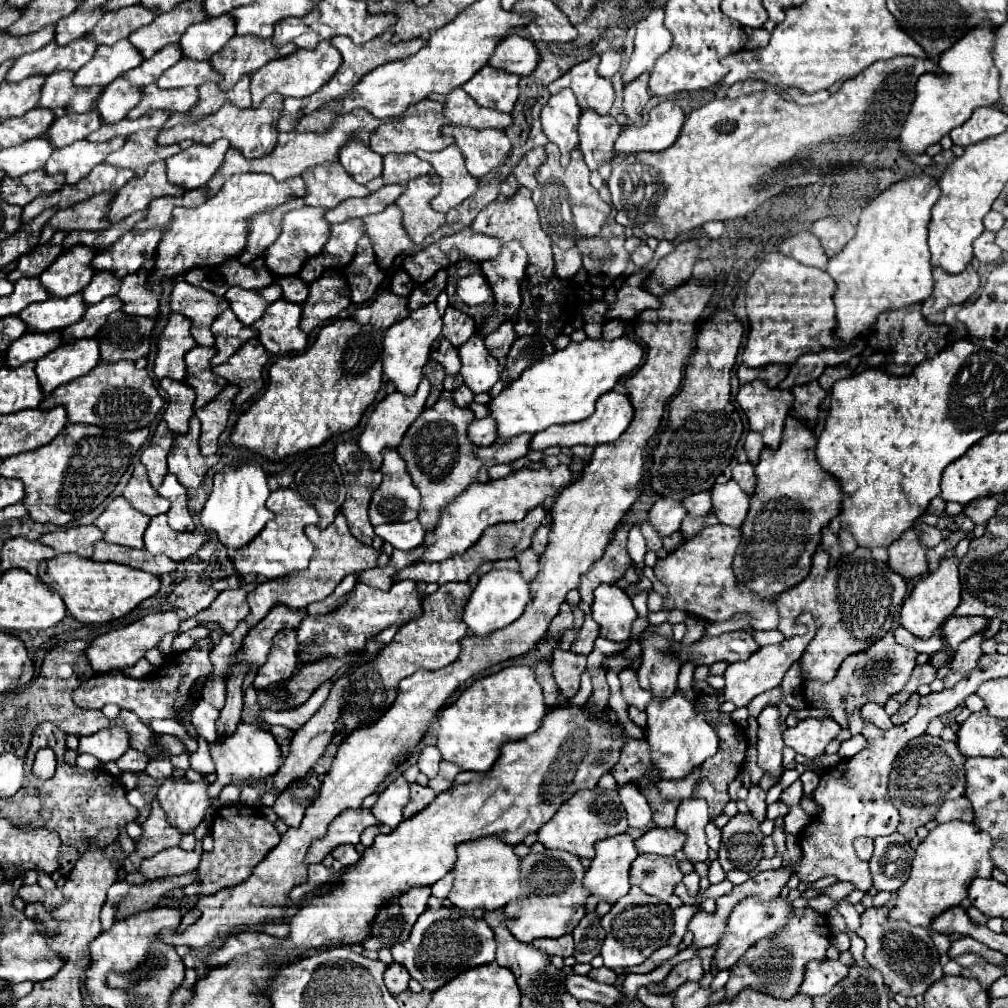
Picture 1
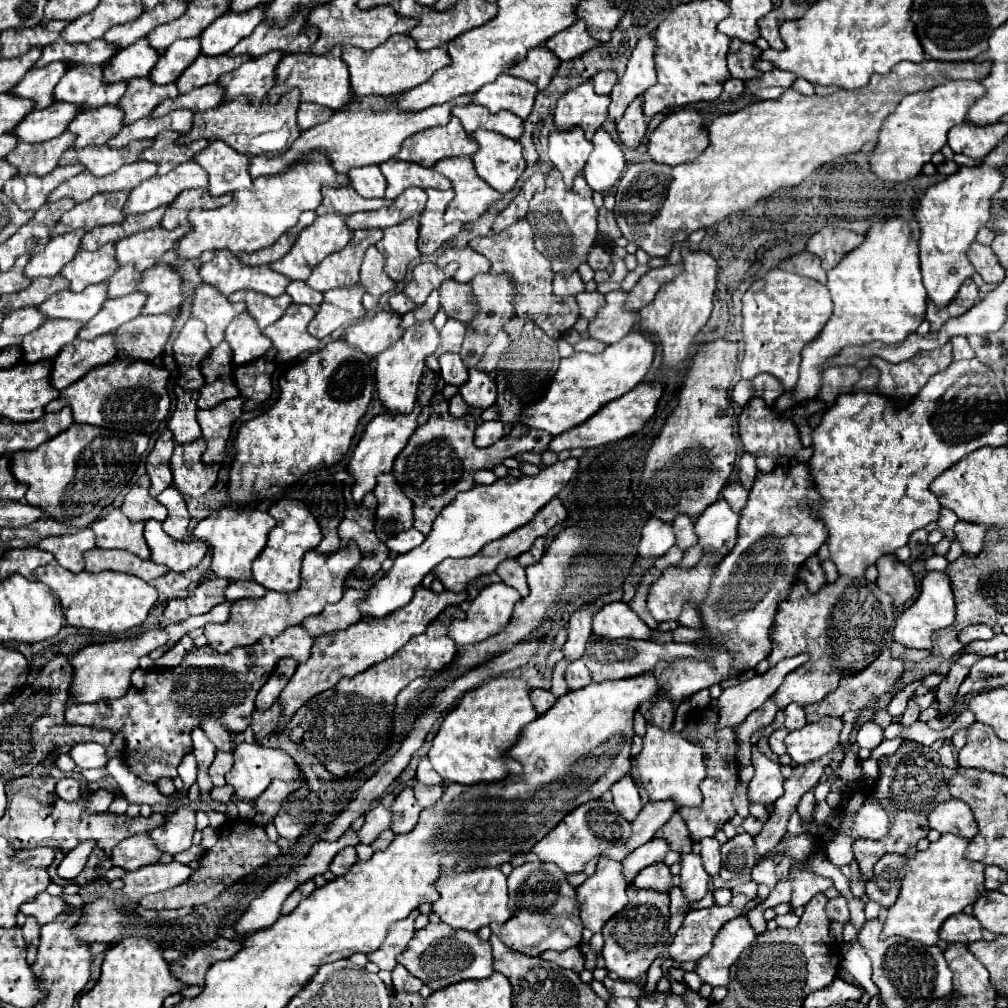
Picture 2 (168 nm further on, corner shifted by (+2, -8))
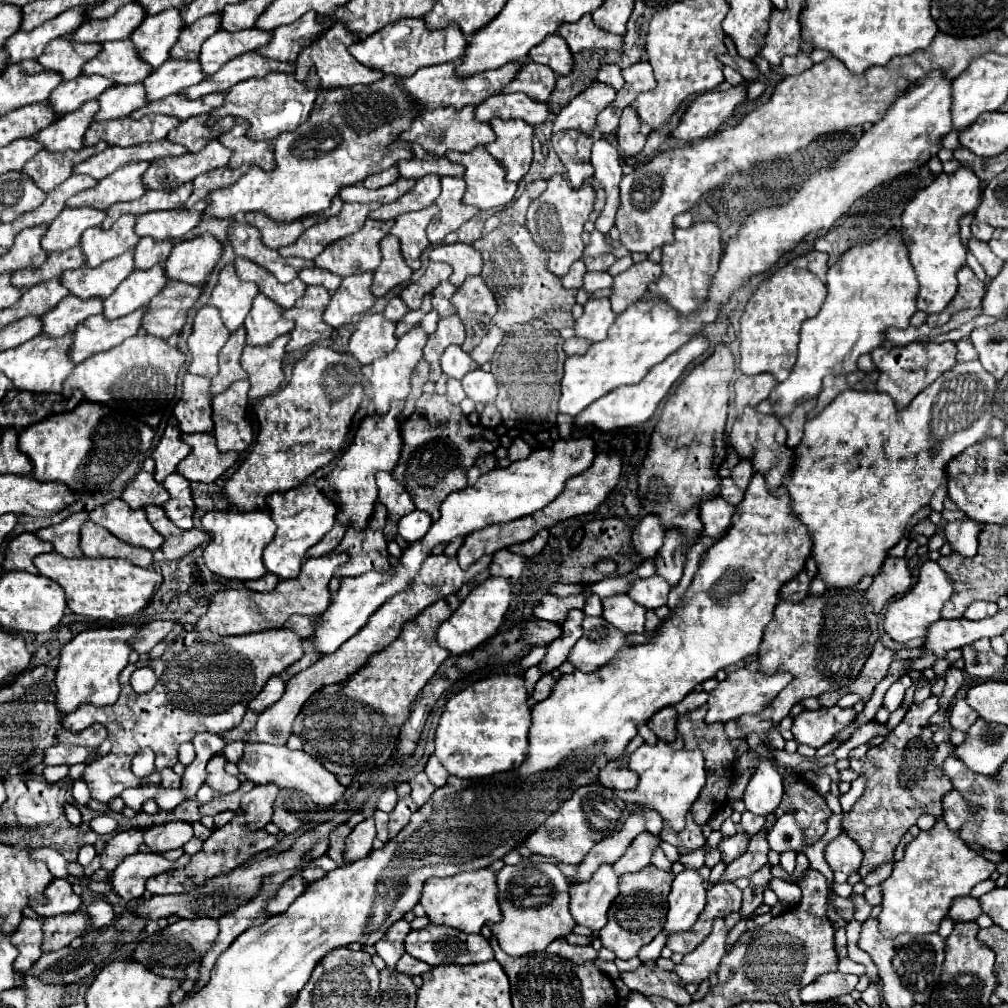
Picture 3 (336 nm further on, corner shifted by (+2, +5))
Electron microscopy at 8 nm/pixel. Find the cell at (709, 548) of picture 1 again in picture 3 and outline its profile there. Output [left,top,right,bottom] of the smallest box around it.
[628,576,670,610]

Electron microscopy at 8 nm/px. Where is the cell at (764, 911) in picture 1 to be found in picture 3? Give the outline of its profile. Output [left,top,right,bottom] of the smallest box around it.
[674,920,726,986]

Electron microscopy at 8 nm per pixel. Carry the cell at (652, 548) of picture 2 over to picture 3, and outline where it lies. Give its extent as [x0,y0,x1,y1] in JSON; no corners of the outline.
[632,514,664,560]

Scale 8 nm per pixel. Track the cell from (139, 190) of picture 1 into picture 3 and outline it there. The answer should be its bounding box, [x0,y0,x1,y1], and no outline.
[144,140,232,190]

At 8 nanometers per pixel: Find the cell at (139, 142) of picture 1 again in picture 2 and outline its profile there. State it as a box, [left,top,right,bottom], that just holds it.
[140,131,204,175]

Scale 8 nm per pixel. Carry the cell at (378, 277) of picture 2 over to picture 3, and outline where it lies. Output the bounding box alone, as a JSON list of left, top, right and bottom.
[372,236,414,298]

